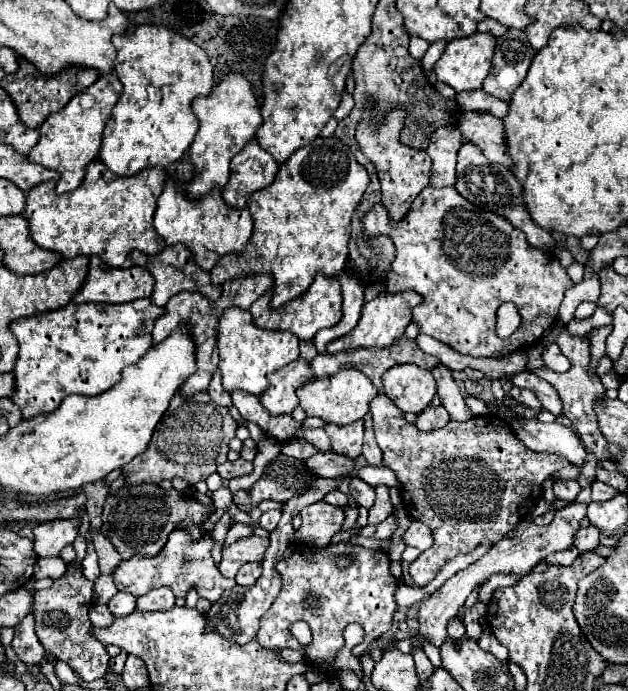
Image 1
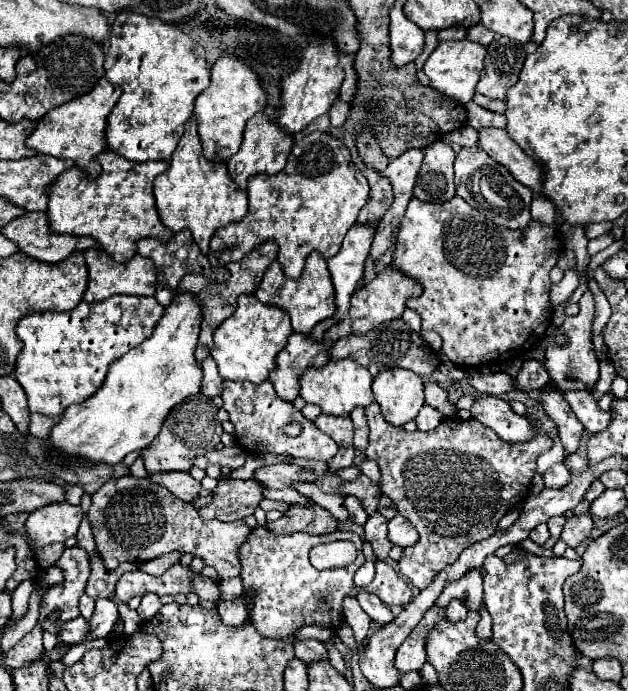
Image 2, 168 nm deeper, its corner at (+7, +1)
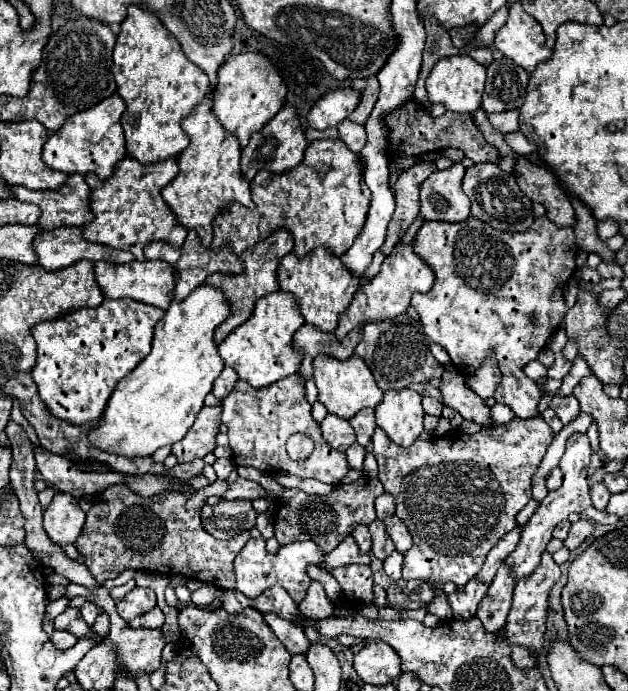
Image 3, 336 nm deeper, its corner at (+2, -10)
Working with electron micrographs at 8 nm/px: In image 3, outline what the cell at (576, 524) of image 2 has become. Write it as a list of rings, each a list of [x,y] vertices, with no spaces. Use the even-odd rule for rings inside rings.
[[[581,518],[581,520],[577,520],[575,524],[571,524],[569,536],[567,536],[567,540],[565,540],[563,544],[565,544],[569,550],[575,550],[575,548],[579,548],[579,544],[581,544],[587,536],[591,536],[591,532],[593,532],[591,520]]]

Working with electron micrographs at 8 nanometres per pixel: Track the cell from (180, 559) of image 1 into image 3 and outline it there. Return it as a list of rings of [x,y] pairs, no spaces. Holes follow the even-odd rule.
[[[135,588],[131,590],[123,600],[117,602],[117,614],[123,620],[133,620],[145,612],[149,612],[151,608],[155,608],[155,592],[149,588]]]

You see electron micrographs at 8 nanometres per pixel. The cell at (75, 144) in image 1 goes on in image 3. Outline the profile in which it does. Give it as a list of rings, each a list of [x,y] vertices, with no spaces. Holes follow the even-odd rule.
[[[113,94],[99,102],[97,106],[77,112],[69,116],[69,120],[63,124],[61,130],[53,132],[49,140],[43,146],[43,162],[49,168],[55,168],[65,174],[87,174],[95,172],[101,180],[109,178],[113,174],[113,168],[119,160],[127,156],[125,150],[125,138],[121,128],[121,114],[125,110],[125,102],[121,96]]]

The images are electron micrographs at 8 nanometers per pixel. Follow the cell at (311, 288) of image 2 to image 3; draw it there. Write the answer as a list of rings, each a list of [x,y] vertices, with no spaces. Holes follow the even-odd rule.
[[[317,246],[313,252],[309,252],[303,258],[295,256],[293,252],[287,254],[279,264],[277,280],[281,290],[295,294],[295,298],[301,304],[301,314],[305,322],[325,332],[333,332],[337,328],[337,322],[341,312],[345,310],[345,304],[351,302],[353,292],[357,292],[361,284],[361,278],[353,276],[353,272],[349,272],[349,268],[341,264],[341,258],[333,256],[325,246]]]

